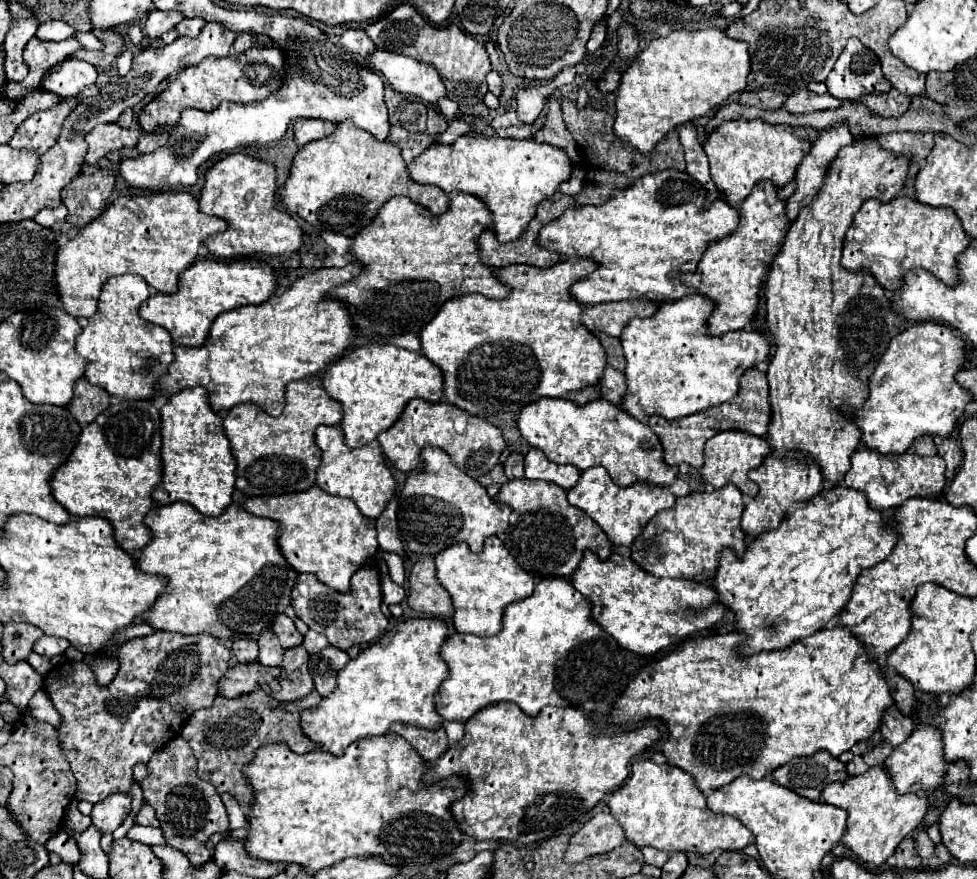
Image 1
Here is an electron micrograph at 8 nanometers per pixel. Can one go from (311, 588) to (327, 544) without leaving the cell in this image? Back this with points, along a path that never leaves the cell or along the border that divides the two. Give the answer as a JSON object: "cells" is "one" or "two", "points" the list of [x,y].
{"cells":"two","points":[[298,574],[313,574],[327,587],[341,593],[348,593],[352,589],[351,580],[355,571],[360,569],[368,560],[371,560]]}

